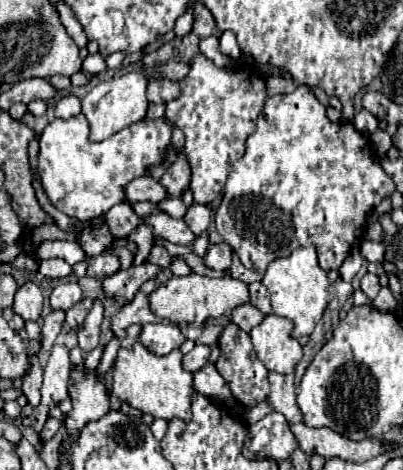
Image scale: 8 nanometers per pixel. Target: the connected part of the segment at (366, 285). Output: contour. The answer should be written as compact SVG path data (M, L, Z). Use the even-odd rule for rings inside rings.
M367 272L363 278L361 278L361 290L373 300L375 296L377 296L377 292L379 292L379 278L375 276L375 274L371 274L371 272Z

